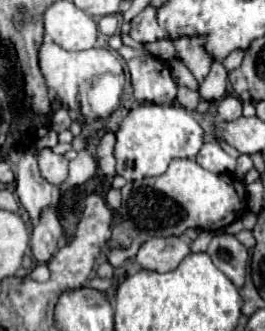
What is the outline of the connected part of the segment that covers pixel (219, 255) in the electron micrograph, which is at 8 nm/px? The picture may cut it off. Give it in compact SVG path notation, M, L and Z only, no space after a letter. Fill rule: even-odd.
M216 234L208 246L212 262L234 282L234 286L244 286L248 250L232 234Z

